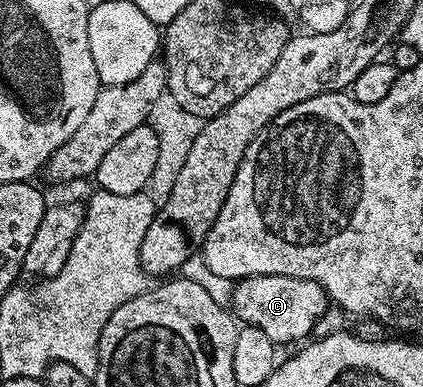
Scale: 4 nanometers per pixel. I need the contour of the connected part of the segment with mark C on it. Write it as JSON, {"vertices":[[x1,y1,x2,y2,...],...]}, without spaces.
{"vertices":[[249,276,238,279,231,291,230,309,240,323,261,328,269,340,277,344,299,344,319,322,319,317,329,307,327,293,313,280,301,280,293,276]]}

